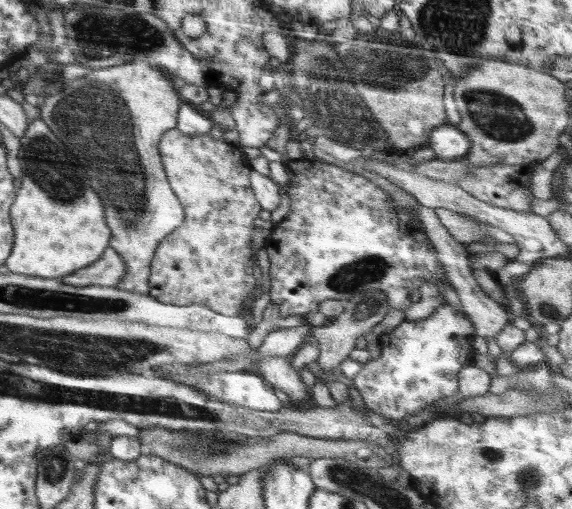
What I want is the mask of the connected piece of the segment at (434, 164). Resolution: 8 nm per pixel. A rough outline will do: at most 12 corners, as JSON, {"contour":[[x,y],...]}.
{"contour":[[467,156],[415,163],[494,207],[532,212],[536,163],[467,166]]}

